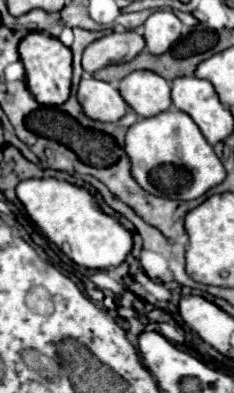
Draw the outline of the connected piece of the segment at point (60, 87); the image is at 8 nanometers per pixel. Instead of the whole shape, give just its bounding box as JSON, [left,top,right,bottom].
[18,32,72,106]

